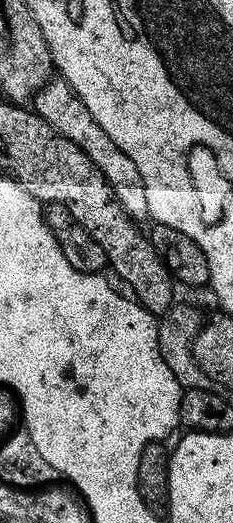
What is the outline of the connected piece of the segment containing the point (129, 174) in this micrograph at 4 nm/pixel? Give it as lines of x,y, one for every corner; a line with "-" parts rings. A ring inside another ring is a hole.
61,79
47,81
44,88
34,94
32,108
60,135
64,135
64,139
76,143
76,147
83,149
88,159
96,163
104,179
113,187
114,198
118,200
120,207
124,207
129,217
139,223
147,220
148,199
144,195
144,179
140,175
138,165
132,163
132,159
128,159
128,155
120,151
120,147
106,134
104,127
100,127
100,123
92,119
92,115
86,110
82,100
70,89
67,81

